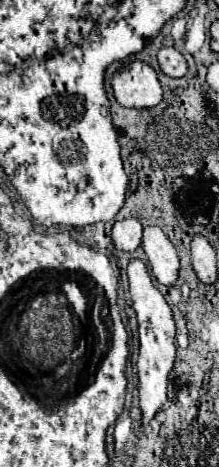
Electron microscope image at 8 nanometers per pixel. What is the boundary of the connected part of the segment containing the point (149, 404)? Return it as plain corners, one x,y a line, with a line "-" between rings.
130,260
128,268
128,282
130,282
130,296
132,296
132,308
138,316
138,332
140,332
140,354
138,354
138,380
140,380
140,408
142,408
142,422
150,422
154,414
162,408
166,402
166,392
168,392
168,374
174,366
174,356
176,356
176,346
174,346
174,336
176,336
176,326
172,318
172,310
166,302
166,298
160,294
160,290
154,286
148,268
142,260

